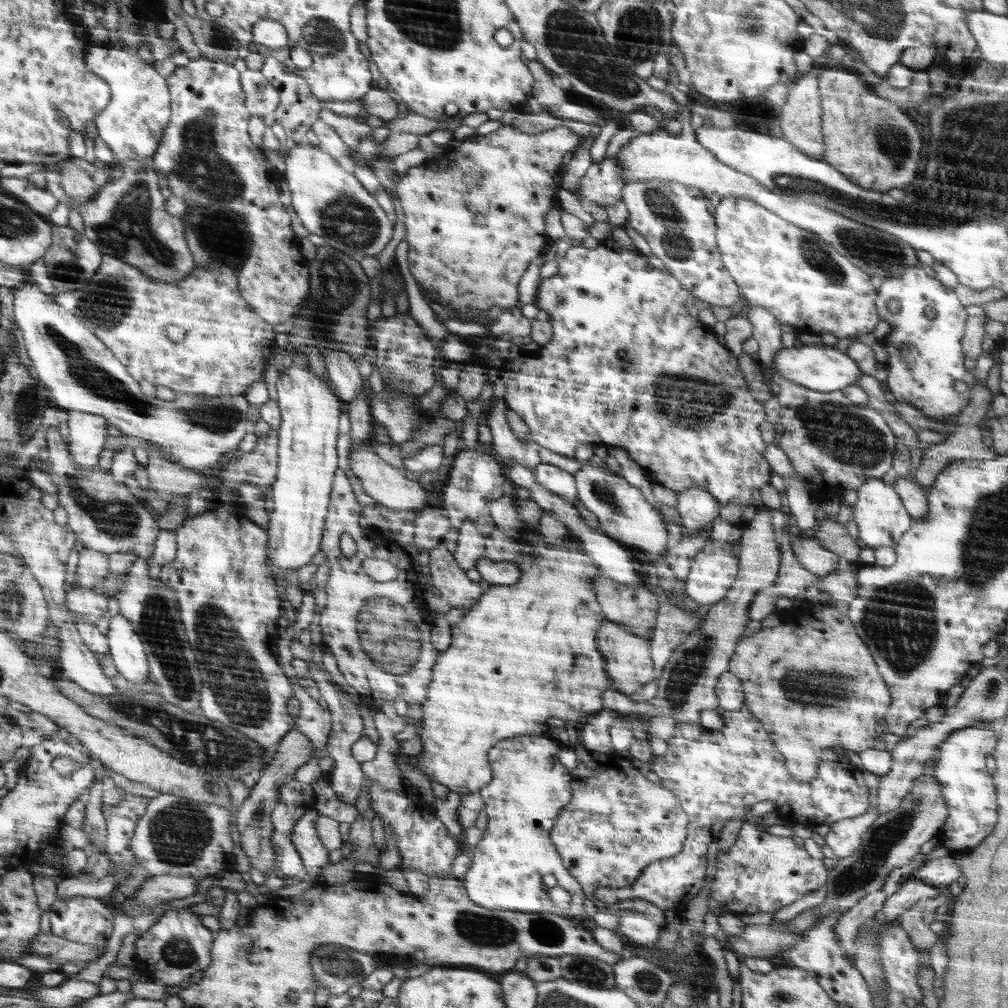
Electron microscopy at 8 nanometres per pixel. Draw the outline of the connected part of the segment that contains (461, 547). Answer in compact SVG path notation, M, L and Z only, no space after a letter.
M466 520L457 529L459 533L456 550L453 555L458 566L463 570L475 568L485 551L485 536L472 521Z

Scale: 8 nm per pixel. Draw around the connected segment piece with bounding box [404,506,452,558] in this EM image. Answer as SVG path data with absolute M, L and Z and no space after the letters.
M434 506L418 511L418 516L412 522L414 525L414 540L404 546L405 551L416 558L420 550L430 550L442 543L444 535L450 531L449 518L438 513Z

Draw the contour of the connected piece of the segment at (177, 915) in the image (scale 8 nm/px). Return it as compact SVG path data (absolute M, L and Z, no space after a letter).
M168 909L156 920L146 932L137 936L135 955L137 960L146 964L146 970L153 978L164 981L167 985L177 986L190 974L208 968L212 959L212 948L215 942L212 932L202 926L200 916L192 909Z

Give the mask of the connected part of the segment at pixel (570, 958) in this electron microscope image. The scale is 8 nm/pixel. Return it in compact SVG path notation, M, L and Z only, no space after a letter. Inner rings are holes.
M583 954L562 955L559 958L561 976L566 980L578 981L590 987L601 989L616 987L613 966L592 957Z

